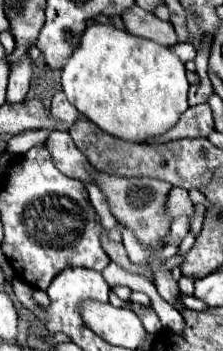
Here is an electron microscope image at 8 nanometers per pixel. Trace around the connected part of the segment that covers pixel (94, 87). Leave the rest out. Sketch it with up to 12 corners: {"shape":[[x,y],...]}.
{"shape":[[94,23],[62,67],[68,101],[142,143],[188,109],[170,47]]}

